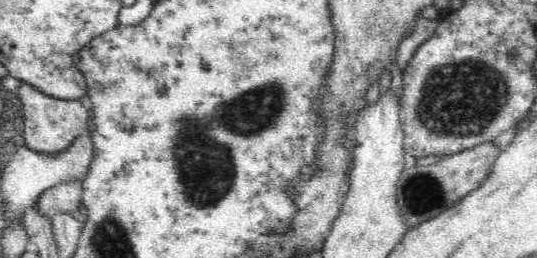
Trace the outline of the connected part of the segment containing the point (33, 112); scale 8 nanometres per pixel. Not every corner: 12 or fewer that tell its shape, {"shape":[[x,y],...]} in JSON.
{"shape":[[19,82],[26,147],[67,150],[89,125],[86,100]]}

